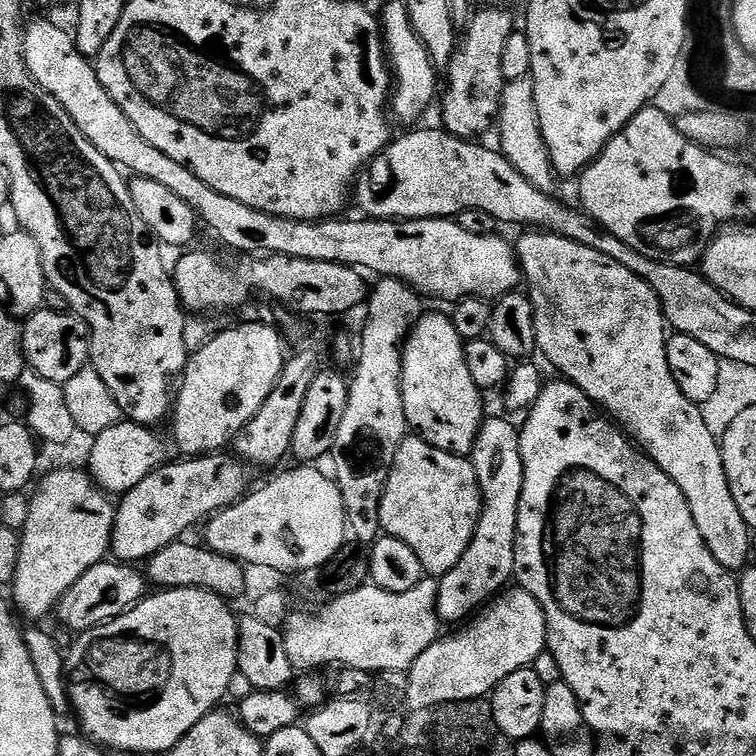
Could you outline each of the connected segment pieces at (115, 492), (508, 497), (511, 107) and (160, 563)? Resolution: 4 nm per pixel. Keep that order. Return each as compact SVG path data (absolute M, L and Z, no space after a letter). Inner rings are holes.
M121 422L102 430L91 441L92 453L88 456L87 471L103 492L119 498L125 496L142 478L146 478L154 469L169 459L168 448L160 441L159 431L146 424Z
M485 419L480 425L476 447L472 449L470 459L476 468L484 508L480 511L474 538L470 546L466 546L466 554L462 554L462 562L458 562L454 570L439 577L436 589L436 612L445 625L454 624L452 626L463 625L490 600L504 592L516 571L516 523L524 481L520 428L508 420Z
M531 75L518 78L516 81L507 81L504 85L502 102L500 103L500 118L498 121L498 132L500 128L500 144L498 151L538 190L552 194L557 190L556 167L552 164L550 150L542 138L542 126L538 122L538 106L534 106L534 82Z
M177 542L158 550L146 561L146 579L149 585L160 590L175 590L178 588L198 588L205 592L213 592L225 598L240 596L248 584L245 565L238 560L231 560L207 547L196 544Z

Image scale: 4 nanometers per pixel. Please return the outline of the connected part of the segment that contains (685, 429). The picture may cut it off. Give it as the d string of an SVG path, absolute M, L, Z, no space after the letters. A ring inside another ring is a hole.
M528 230L525 232L528 233L526 233L520 241L515 241L514 247L516 250L516 258L520 261L522 280L526 285L526 295L528 299L531 300L532 309L534 310L534 330L536 331L536 346L539 355L544 355L545 358L560 371L557 373L559 373L563 379L569 380L571 384L582 389L582 391L592 399L593 404L603 409L603 411L639 445L644 455L650 457L667 476L674 478L674 486L678 486L678 490L682 490L682 494L690 506L690 514L694 514L694 523L696 523L698 527L698 532L702 536L702 540L706 543L707 549L710 550L710 554L713 555L714 560L730 573L736 574L743 571L751 561L749 558L750 535L752 535L752 530L742 518L742 510L738 510L738 502L734 502L734 494L730 494L730 486L728 485L726 470L722 462L720 440L718 439L717 433L715 436L715 434L708 429L708 424L704 421L703 414L700 413L703 412L701 405L690 402L686 398L686 394L682 394L678 382L674 382L674 374L670 374L670 362L668 361L668 342L670 336L666 331L664 311L660 305L658 294L638 274L634 274L634 270L622 266L622 262L614 262L614 258L606 258L606 254L602 254L590 246L582 246L570 238L559 236L553 232L541 232L539 230Z

